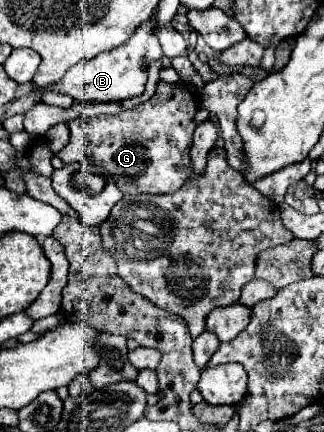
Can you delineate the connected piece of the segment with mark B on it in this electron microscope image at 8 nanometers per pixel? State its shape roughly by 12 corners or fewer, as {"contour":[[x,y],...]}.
{"contour":[[144,22],[112,52],[80,62],[52,86],[76,102],[144,94],[146,64],[164,56]]}

